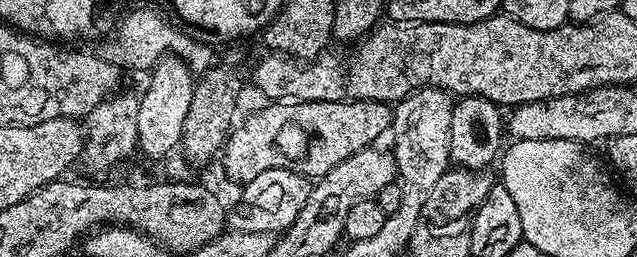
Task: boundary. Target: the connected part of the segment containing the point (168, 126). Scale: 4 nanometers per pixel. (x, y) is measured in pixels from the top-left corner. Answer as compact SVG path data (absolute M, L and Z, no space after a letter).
M174 55L160 59L148 77L151 78L147 81L147 90L139 97L137 149L151 161L163 161L171 152L175 153L180 148L182 127L188 118L197 77L186 63Z

